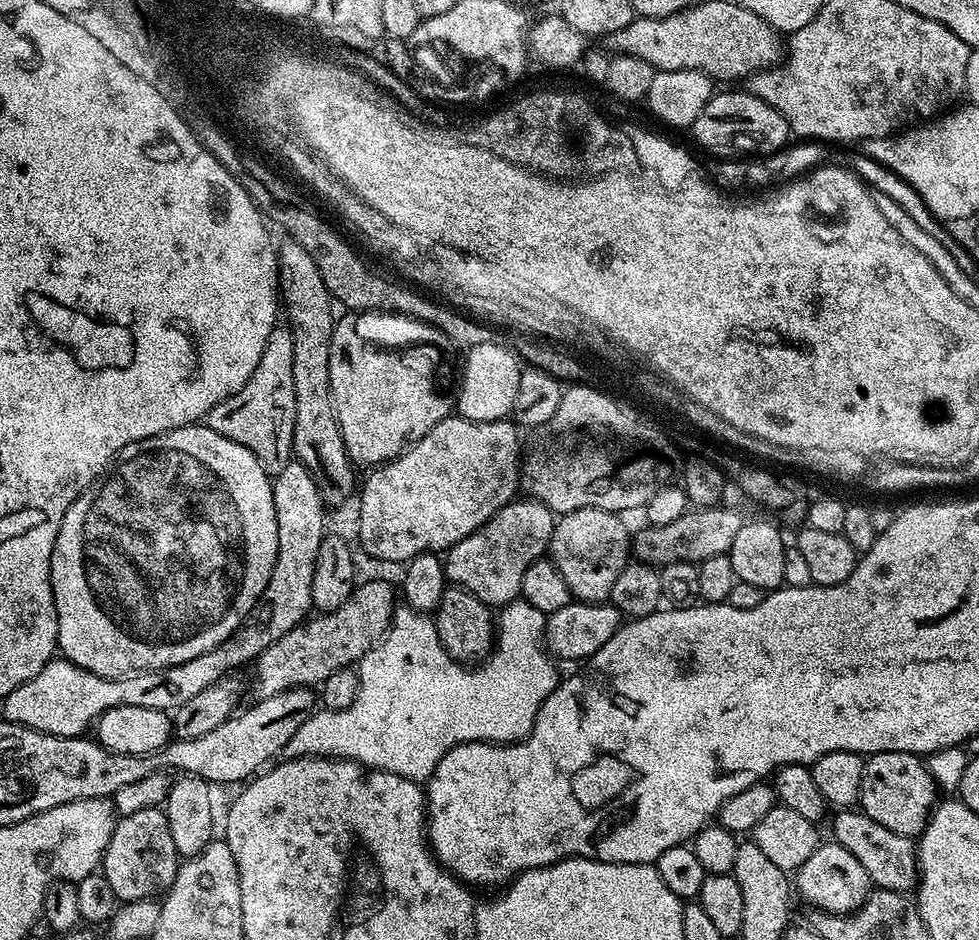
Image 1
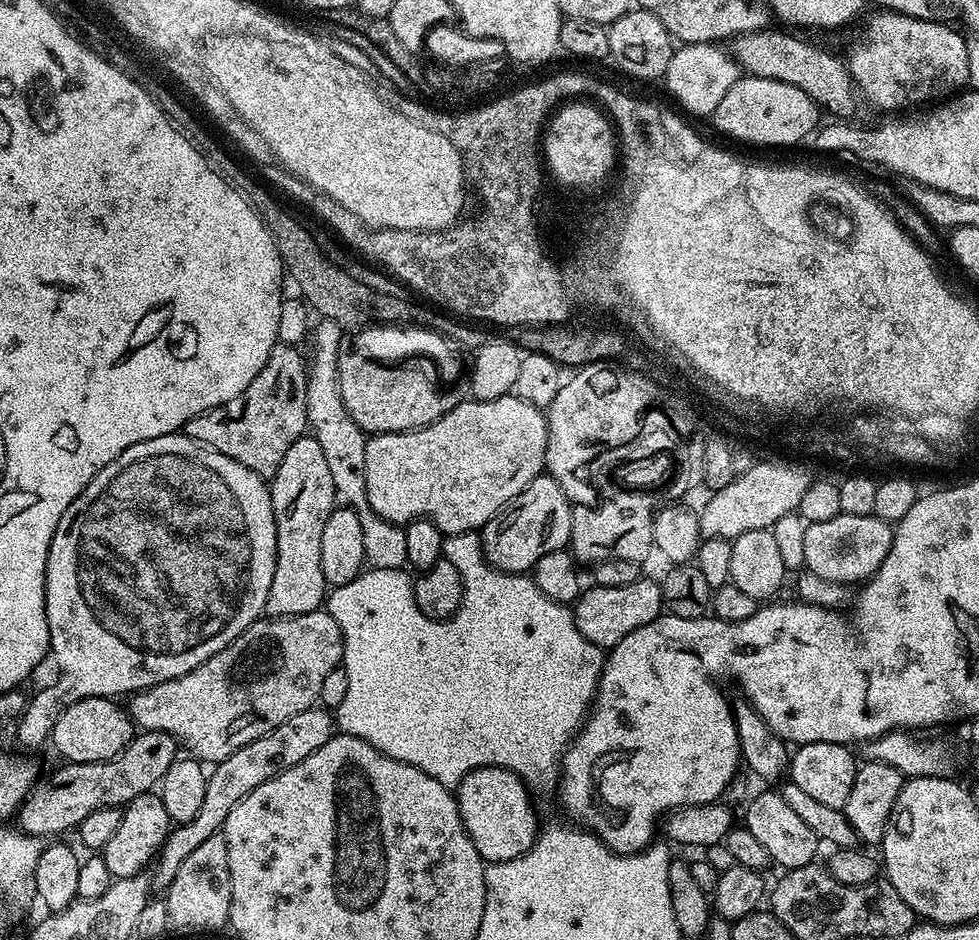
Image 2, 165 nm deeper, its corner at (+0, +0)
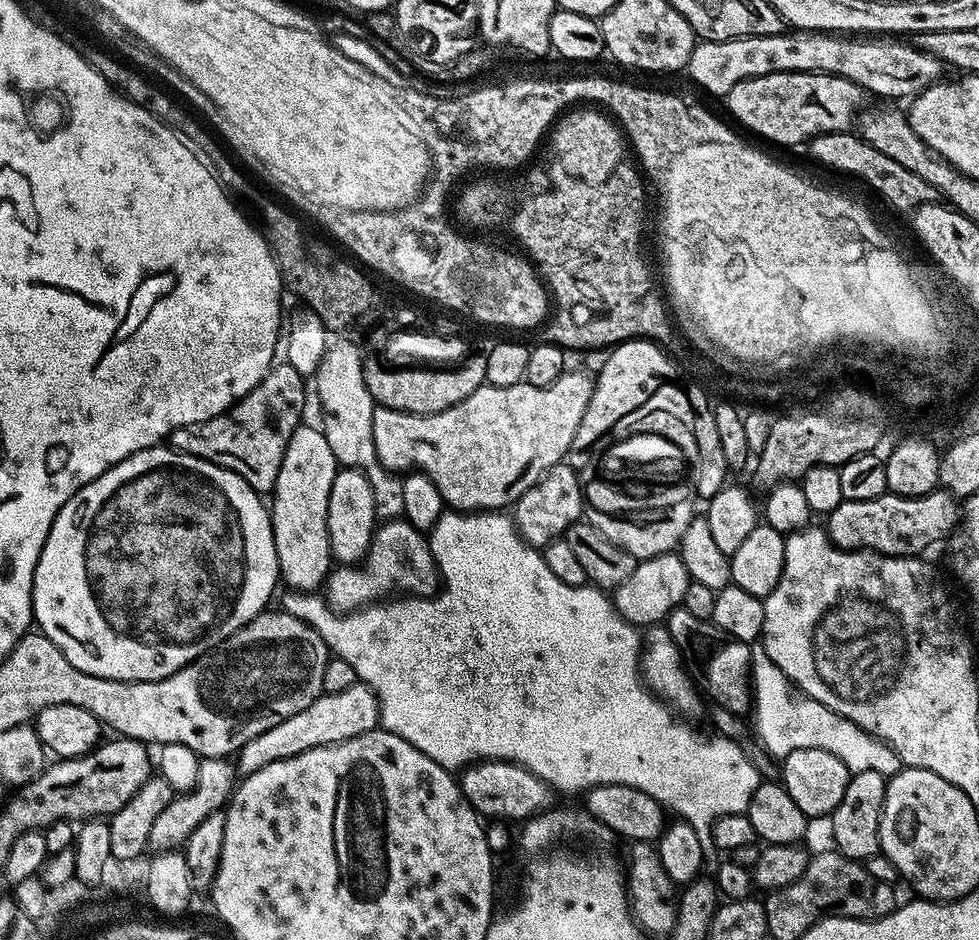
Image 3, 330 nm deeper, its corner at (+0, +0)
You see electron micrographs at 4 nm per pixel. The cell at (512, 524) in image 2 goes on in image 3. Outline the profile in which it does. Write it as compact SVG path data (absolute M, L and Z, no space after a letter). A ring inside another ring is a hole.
M567 462L555 464L544 472L538 482L534 482L530 490L526 490L516 499L514 505L516 531L533 548L542 550L551 540L561 539L564 531L585 515L582 480L576 476L579 476L577 469L571 468Z

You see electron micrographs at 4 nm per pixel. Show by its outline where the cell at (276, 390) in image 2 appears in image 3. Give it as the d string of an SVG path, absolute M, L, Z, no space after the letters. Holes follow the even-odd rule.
M287 362L273 363L272 368L262 378L262 382L258 382L258 386L254 386L254 390L250 390L250 394L246 394L238 403L206 422L178 426L178 430L174 430L168 435L167 443L175 452L190 454L194 458L214 462L214 466L234 470L234 474L238 474L238 478L246 478L246 482L250 482L250 486L255 492L271 493L276 486L278 470L282 470L282 458L286 454L286 446L290 442L294 430L301 427L303 421L300 419L304 416L304 382L306 382L305 377L294 366Z

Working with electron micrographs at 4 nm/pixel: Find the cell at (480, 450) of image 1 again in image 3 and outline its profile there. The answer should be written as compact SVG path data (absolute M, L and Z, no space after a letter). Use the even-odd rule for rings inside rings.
M565 370L559 378L550 382L550 386L530 386L523 382L514 386L494 386L485 383L484 387L474 390L474 394L470 394L470 398L458 402L458 406L450 406L450 410L442 410L438 414L430 414L429 416L416 416L412 412L399 412L393 408L377 406L374 410L376 460L382 467L397 474L404 474L409 470L424 472L430 478L430 482L434 482L434 486L438 486L438 494L442 494L444 503L449 509L458 512L490 512L507 509L509 506L515 505L516 499L526 490L530 490L534 486L534 482L538 482L544 472L550 470L550 466L561 463L567 457L568 447L576 433L578 422L582 420L582 414L588 405L593 383L591 375L587 376L584 372Z

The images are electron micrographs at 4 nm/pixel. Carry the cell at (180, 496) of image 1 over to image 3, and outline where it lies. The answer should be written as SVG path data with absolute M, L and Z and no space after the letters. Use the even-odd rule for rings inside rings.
M157 446L130 454L130 458L118 462L97 480L82 486L82 490L78 490L78 494L74 494L74 498L70 498L54 518L46 546L42 546L42 554L34 570L32 615L35 627L50 638L62 654L66 654L66 662L70 662L70 666L78 666L78 670L86 674L111 680L161 680L174 674L190 661L211 652L216 645L265 611L272 591L276 584L278 588L281 583L278 554L274 550L272 513L269 505L260 500L263 500L261 493L255 492L246 478L238 478L234 470L175 452L170 446Z

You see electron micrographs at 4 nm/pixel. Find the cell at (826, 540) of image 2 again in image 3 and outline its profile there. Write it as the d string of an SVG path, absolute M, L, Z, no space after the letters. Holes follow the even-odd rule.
M935 490L918 497L885 494L864 502L843 500L834 511L827 513L826 531L838 548L863 548L881 556L916 558L931 544L947 541L960 522L961 511L957 497L947 490Z

